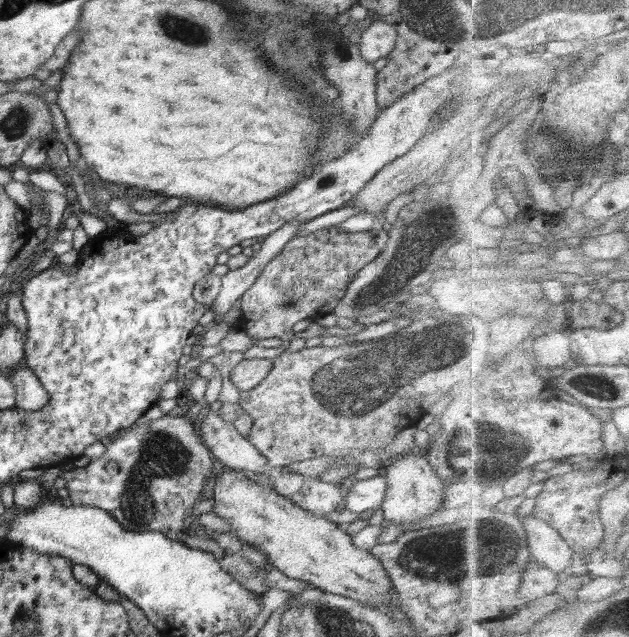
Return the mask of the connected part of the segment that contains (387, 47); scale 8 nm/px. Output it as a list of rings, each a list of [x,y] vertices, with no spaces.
[[[373,21],[371,25],[361,33],[360,53],[370,63],[387,57],[394,49],[397,41],[397,28],[389,23]]]

